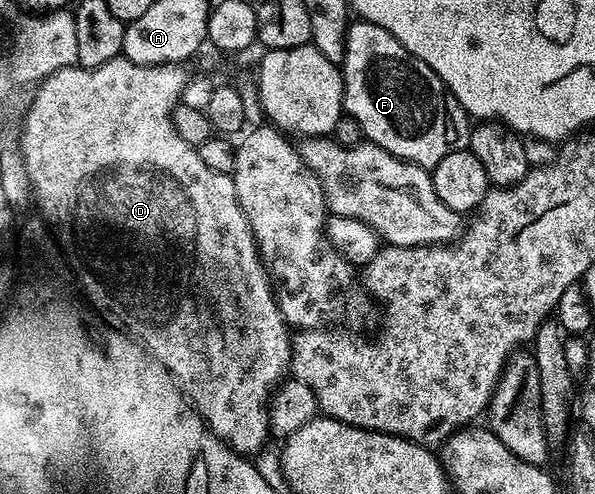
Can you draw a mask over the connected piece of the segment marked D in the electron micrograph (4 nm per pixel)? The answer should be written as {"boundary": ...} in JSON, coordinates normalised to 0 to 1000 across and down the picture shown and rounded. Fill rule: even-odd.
{"boundary":[[[197,115],[178,123],[171,132],[163,136],[138,136],[119,134],[97,140],[89,152],[77,156],[66,168],[64,182],[52,194],[52,209],[47,217],[47,225],[42,227],[37,239],[37,287],[40,308],[47,314],[61,310],[61,318],[67,326],[94,326],[94,354],[84,362],[84,381],[79,383],[71,403],[71,427],[69,433],[77,445],[82,462],[94,460],[91,466],[92,482],[97,486],[99,498],[114,514],[114,524],[121,530],[121,540],[128,547],[128,557],[134,563],[134,573],[141,579],[139,595],[145,599],[146,611],[153,615],[156,623],[180,650],[187,662],[193,662],[197,670],[203,670],[215,684],[224,686],[232,700],[240,702],[255,725],[276,741],[276,749],[282,751],[289,759],[291,767],[303,781],[303,794],[309,800],[323,820],[324,832],[331,832],[338,846],[343,848],[343,862],[363,883],[373,897],[383,899],[392,913],[402,917],[410,925],[424,925],[432,917],[442,915],[447,899],[452,895],[450,881],[454,883],[454,858],[450,854],[450,818],[457,806],[459,791],[464,789],[467,777],[486,757],[491,741],[491,706],[492,688],[484,686],[484,662],[477,656],[477,638],[471,632],[471,621],[464,615],[464,597],[457,591],[459,575],[454,565],[424,565],[424,496],[417,492],[417,466],[424,462],[420,447],[410,427],[363,427],[363,379],[356,379],[356,348],[360,342],[351,342],[345,330],[339,328],[334,304],[313,302],[311,289],[306,285],[306,277],[296,273],[296,261],[292,257],[292,245],[289,243],[289,225],[294,217],[306,206],[309,196],[309,176],[316,170],[318,154],[309,152],[311,138],[308,134],[292,128],[267,128],[266,132],[232,132],[218,126],[217,119],[207,115]]]}

